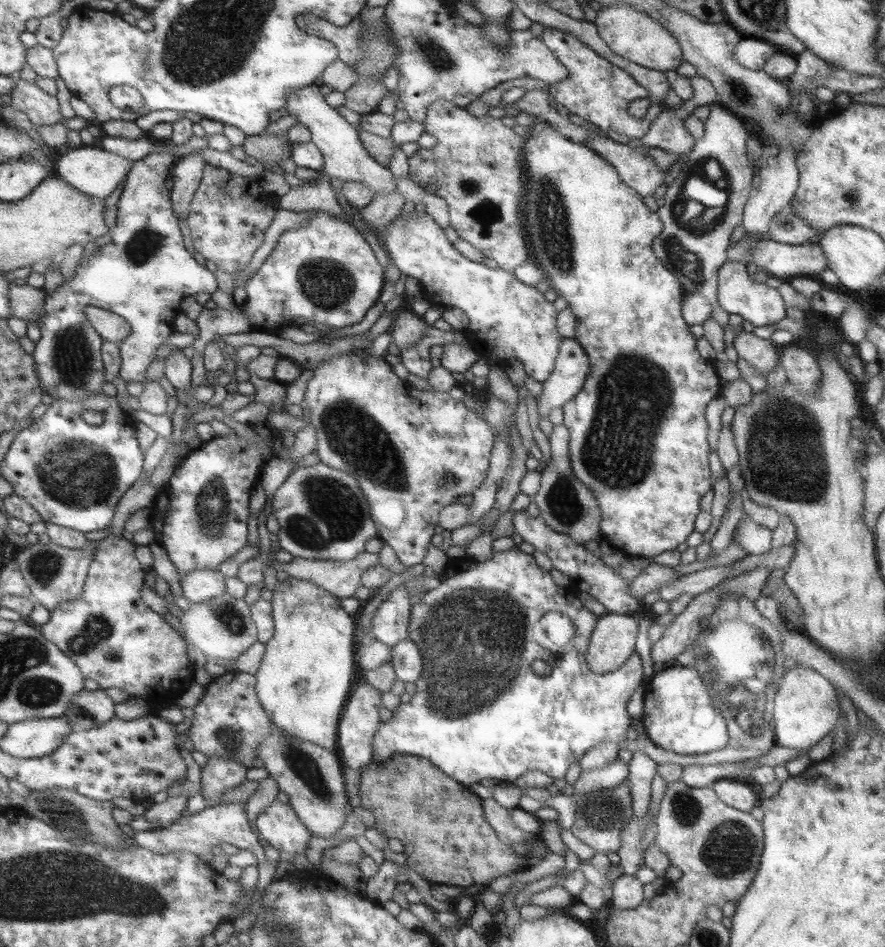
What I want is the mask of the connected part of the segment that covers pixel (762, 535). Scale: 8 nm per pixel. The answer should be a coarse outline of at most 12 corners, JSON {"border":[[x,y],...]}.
{"border":[[746,514],[731,535],[746,555],[772,547],[772,530]]}

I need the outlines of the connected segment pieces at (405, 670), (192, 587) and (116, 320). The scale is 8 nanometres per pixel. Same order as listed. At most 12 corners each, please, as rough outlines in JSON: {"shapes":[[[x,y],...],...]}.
{"shapes":[[[397,642],[390,660],[397,680],[415,683],[421,654],[413,642]],[[194,570],[180,580],[181,596],[205,603],[225,593],[216,570]],[[95,306],[84,315],[90,331],[119,344],[130,335],[122,316]]]}

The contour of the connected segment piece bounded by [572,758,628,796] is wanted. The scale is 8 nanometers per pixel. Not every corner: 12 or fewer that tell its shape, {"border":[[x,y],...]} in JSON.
{"border":[[616,758],[581,772],[572,784],[581,796],[615,788],[626,780],[627,763]]}

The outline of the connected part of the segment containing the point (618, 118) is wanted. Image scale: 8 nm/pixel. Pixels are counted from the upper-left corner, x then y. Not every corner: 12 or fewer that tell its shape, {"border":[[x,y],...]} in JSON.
{"border":[[568,32],[539,37],[568,72],[548,95],[569,114],[629,140],[643,118],[630,102],[649,98],[624,70]]}

